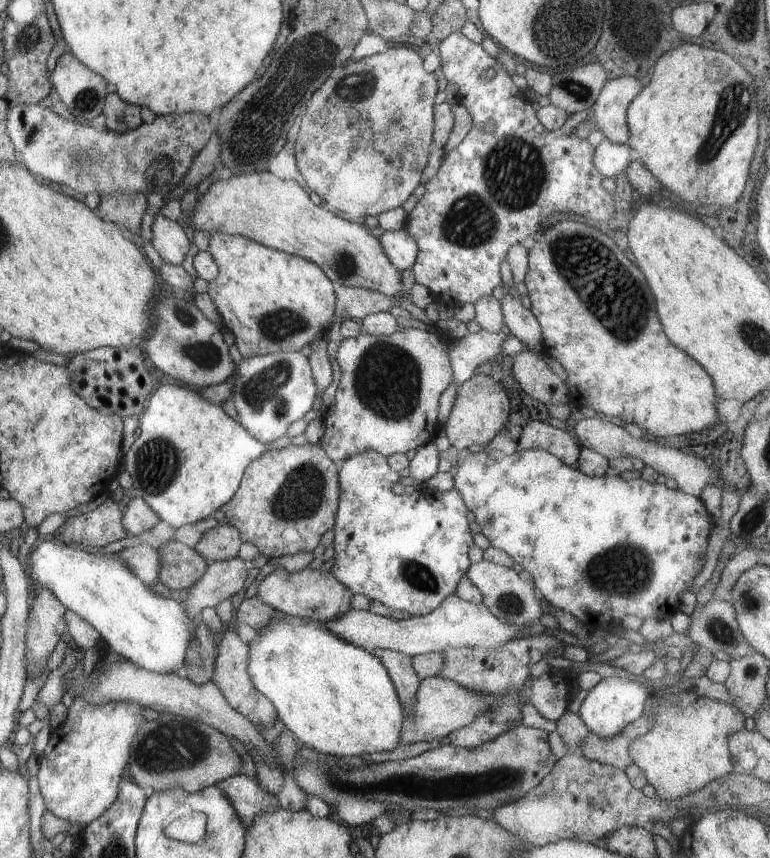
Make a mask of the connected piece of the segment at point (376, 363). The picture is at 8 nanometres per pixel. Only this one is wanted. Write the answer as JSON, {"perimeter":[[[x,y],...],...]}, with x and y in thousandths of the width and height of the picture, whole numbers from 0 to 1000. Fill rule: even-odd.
{"perimeter":[[[519,382],[519,385],[505,389],[504,392],[494,390],[486,392],[475,387],[468,388],[465,394],[452,393],[443,397],[439,406],[436,418],[439,421],[443,431],[443,443],[436,451],[434,473],[419,485],[422,493],[421,508],[412,515],[413,520],[417,520],[423,529],[436,540],[442,541],[449,536],[456,529],[484,524],[497,529],[500,533],[509,531],[512,528],[527,528],[530,524],[540,524],[552,517],[556,517],[569,506],[574,494],[569,491],[569,466],[571,466],[571,459],[579,455],[579,451],[588,445],[588,431],[583,418],[583,408],[590,399],[590,394],[583,392],[584,395],[574,394],[571,389],[557,387],[553,385],[540,382]]]}

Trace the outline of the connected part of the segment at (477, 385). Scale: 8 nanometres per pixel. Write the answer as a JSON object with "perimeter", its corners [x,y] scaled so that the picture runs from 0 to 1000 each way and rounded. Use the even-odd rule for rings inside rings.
{"perimeter":[[[618,434],[613,441],[603,444],[592,458],[592,467],[587,474],[578,502],[587,521],[605,523],[612,520],[627,521],[636,515],[660,492],[664,469],[658,455],[636,437]]]}

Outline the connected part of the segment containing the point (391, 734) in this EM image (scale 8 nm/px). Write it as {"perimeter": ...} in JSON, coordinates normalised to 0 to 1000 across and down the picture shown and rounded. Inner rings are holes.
{"perimeter":[[[392,723],[392,727],[377,727],[377,725],[364,725],[356,730],[345,728],[336,737],[336,746],[323,751],[323,773],[322,783],[329,798],[358,824],[360,834],[383,857],[387,866],[392,869],[405,871],[414,878],[432,880],[434,882],[469,882],[471,879],[483,876],[496,876],[497,874],[512,874],[518,868],[521,848],[526,844],[523,823],[521,822],[514,801],[501,781],[499,774],[483,761],[458,752],[445,744],[432,740],[418,727],[405,723]]]}

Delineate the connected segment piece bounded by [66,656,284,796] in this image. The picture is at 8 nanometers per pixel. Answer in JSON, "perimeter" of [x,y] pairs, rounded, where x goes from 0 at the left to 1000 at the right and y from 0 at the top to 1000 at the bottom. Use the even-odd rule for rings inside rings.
{"perimeter":[[[155,765],[152,770],[144,772],[139,777],[130,772],[114,788],[108,786],[109,783],[101,793],[96,790],[94,794],[99,794],[99,798],[86,805],[92,811],[106,810],[121,822],[134,822],[145,817],[169,817],[182,819],[186,825],[197,825],[208,831],[221,831],[264,841],[290,853],[294,858],[308,860],[314,865],[331,887],[331,904],[339,916],[356,928],[365,922],[369,906],[361,893],[362,886],[355,878],[355,868],[340,859],[338,848],[297,822],[291,808],[275,793],[264,798],[256,798],[247,791],[238,791],[226,784],[210,786],[190,781],[158,765]]]}

